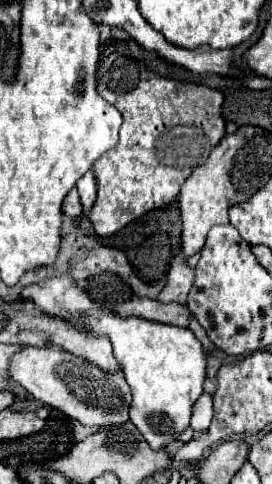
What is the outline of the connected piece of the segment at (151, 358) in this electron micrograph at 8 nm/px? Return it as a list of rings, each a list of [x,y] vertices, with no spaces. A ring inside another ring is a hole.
[[[70,274],[44,278],[38,284],[30,284],[22,290],[22,298],[32,300],[34,306],[46,316],[62,318],[72,326],[86,330],[90,338],[108,338],[112,342],[114,356],[132,388],[130,420],[154,450],[174,442],[176,436],[188,426],[192,404],[202,394],[202,384],[206,378],[206,356],[192,330],[150,322],[146,318],[124,318],[114,314],[112,308],[104,308],[102,304],[94,302],[90,292]]]

